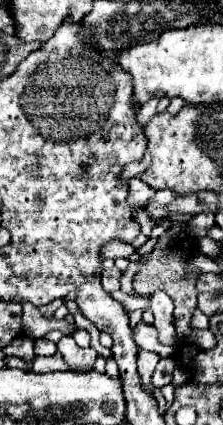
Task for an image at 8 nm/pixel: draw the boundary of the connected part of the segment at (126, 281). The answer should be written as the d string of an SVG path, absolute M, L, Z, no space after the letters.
M141 261L138 262L130 262L127 271L122 275L120 280L120 289L124 293L130 296L144 296L147 298L151 298L151 295L140 295L138 294L132 287L133 277L137 272L137 268L141 265Z

